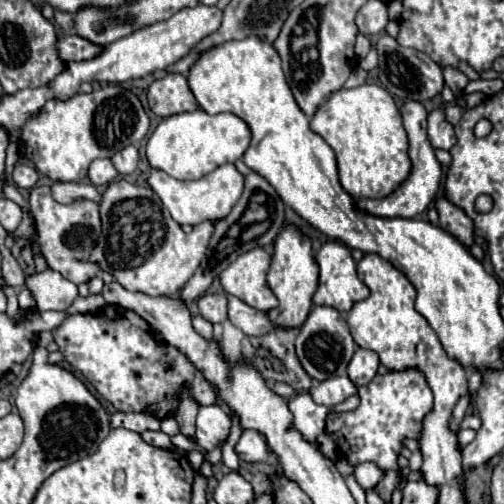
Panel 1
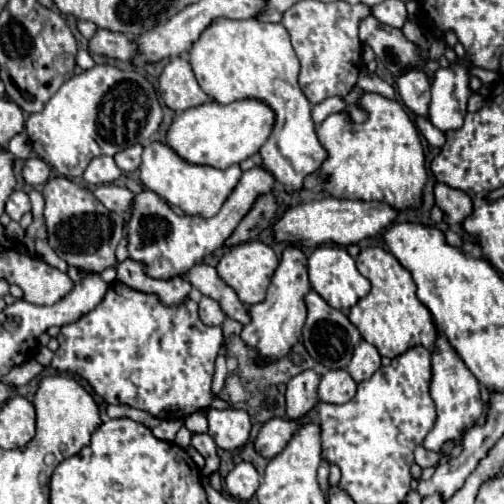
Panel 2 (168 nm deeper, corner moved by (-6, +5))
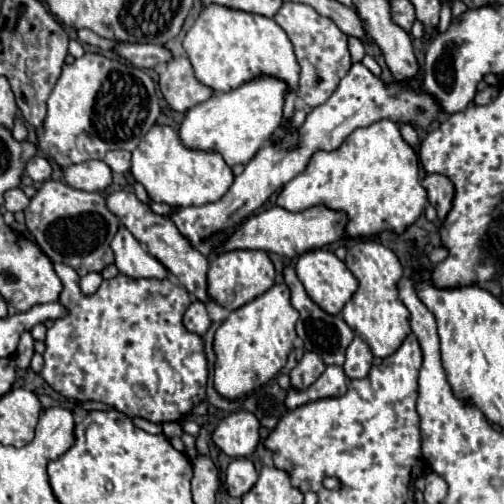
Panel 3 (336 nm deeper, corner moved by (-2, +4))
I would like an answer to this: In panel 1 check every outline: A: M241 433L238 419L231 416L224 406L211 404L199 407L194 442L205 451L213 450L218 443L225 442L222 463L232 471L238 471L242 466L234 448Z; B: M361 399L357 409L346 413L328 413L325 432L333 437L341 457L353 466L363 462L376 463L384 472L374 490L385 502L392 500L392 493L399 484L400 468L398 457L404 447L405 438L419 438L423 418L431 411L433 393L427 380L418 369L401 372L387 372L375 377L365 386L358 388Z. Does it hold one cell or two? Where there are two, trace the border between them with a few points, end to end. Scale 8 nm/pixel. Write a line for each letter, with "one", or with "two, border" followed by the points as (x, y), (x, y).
A: two, border (232, 416), (232, 428), (225, 442)
B: one

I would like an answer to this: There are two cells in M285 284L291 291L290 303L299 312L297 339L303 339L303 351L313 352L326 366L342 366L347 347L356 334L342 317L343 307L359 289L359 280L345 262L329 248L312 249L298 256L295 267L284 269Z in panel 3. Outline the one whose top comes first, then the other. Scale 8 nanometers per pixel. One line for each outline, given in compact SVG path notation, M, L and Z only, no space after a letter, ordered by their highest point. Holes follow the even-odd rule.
M329 248L312 249L298 256L294 267L301 283L305 286L307 294L323 311L330 315L342 314L345 304L353 298L359 289L359 280L349 271L345 262Z
M287 267L284 269L284 279L285 284L291 291L291 306L299 312L299 319L296 324L296 336L299 341L303 339L303 343L305 343L305 348L302 348L303 351L317 354L326 366L342 366L346 359L347 347L349 347L349 344L356 336L353 329L345 323L342 314L330 315L330 313L326 313L309 297L305 286L301 283L294 268Z

